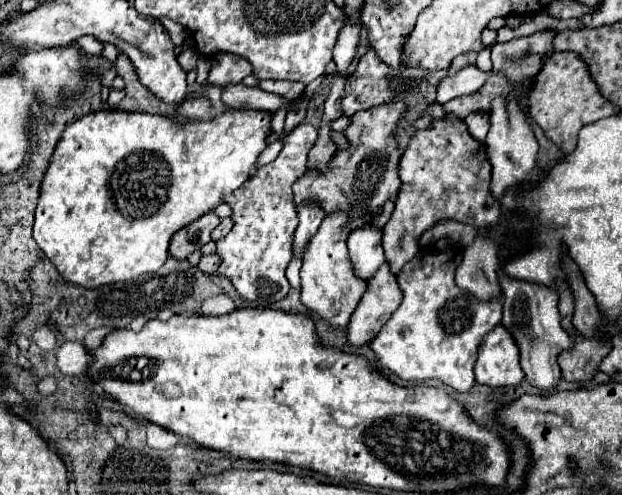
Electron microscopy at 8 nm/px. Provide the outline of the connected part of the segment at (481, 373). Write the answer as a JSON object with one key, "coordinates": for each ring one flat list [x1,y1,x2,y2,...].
{"coordinates":[[502,324,490,330,480,344,476,360,476,382,492,388,516,386,524,380,520,368,520,352,514,338]]}

